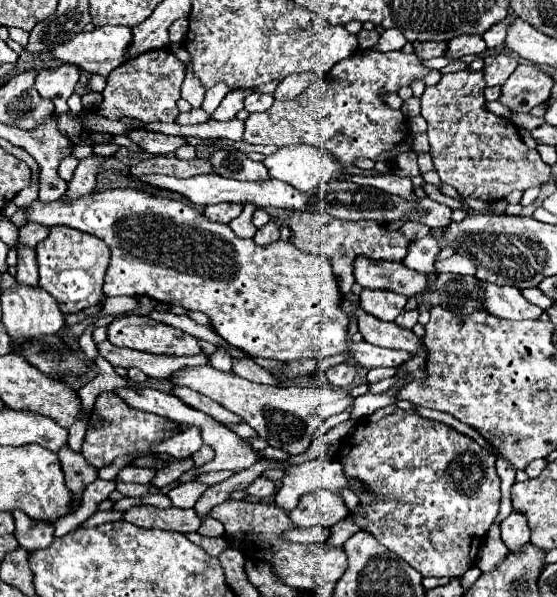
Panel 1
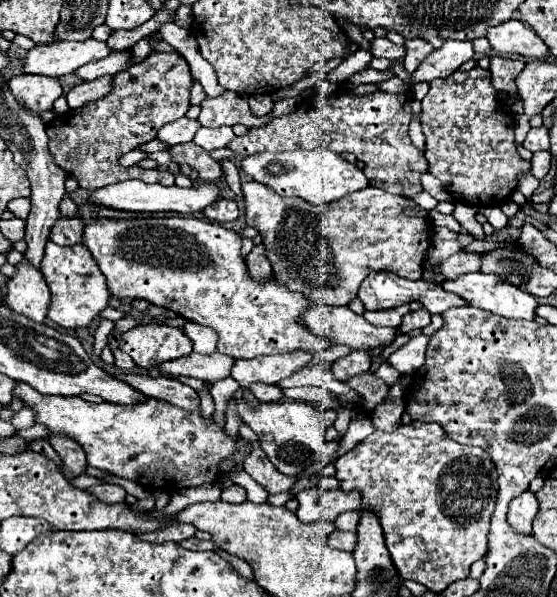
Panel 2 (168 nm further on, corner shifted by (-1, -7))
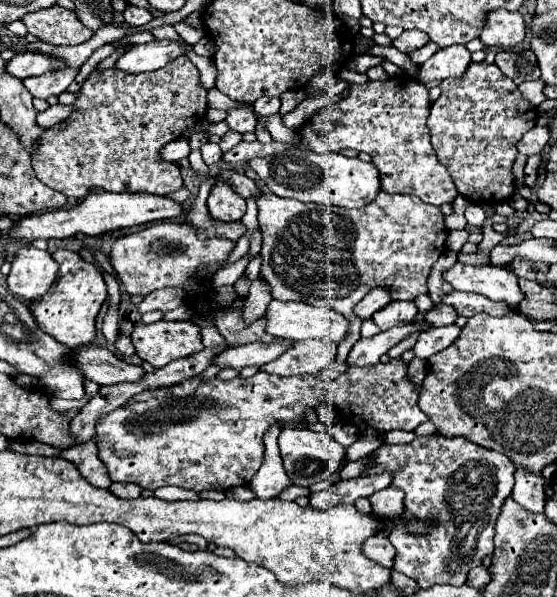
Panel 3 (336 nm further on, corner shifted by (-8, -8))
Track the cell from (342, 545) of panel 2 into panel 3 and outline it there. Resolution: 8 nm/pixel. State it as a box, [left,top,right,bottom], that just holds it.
[362,535,396,569]

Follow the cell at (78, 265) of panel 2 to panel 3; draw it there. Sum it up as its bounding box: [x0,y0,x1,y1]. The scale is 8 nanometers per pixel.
[30,249,108,347]

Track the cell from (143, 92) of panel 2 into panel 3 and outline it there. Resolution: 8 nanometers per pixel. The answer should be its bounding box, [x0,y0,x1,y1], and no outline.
[32,55,206,199]

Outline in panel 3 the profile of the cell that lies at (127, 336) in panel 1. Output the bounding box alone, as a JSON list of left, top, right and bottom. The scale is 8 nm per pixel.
[130,321,204,367]

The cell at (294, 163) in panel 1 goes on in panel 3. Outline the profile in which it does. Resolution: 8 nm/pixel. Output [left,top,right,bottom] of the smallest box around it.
[248,149,380,207]

